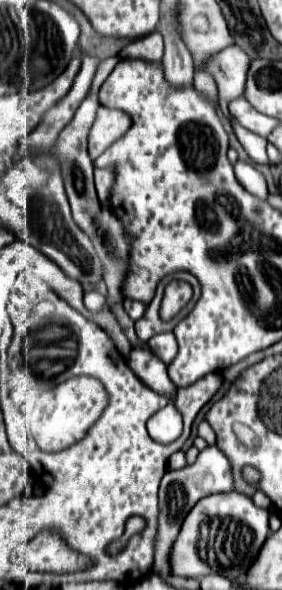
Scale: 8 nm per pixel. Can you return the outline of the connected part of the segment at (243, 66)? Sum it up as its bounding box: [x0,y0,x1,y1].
[207,46,251,120]

